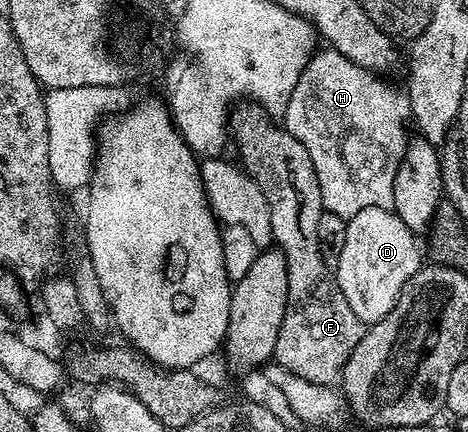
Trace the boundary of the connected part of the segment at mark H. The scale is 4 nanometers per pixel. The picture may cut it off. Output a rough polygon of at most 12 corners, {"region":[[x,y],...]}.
{"region":[[315,51],[284,127],[325,211],[393,209],[407,105]]}

